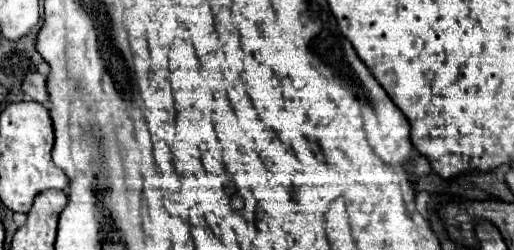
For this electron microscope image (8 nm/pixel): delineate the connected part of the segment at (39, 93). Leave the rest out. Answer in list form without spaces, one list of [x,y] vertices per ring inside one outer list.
[[[30,72],[30,74],[24,78],[22,90],[24,90],[24,94],[26,94],[30,100],[34,100],[34,102],[38,102],[38,104],[42,104],[42,106],[48,108],[48,92],[46,92],[46,76],[44,76],[44,74],[40,74],[40,72]]]

